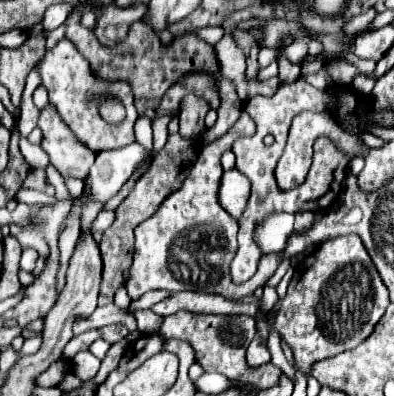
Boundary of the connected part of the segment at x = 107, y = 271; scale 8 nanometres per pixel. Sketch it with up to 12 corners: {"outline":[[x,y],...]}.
{"outline":[[168,136],[104,232],[100,304],[128,278],[134,228],[180,188],[196,140]]}

